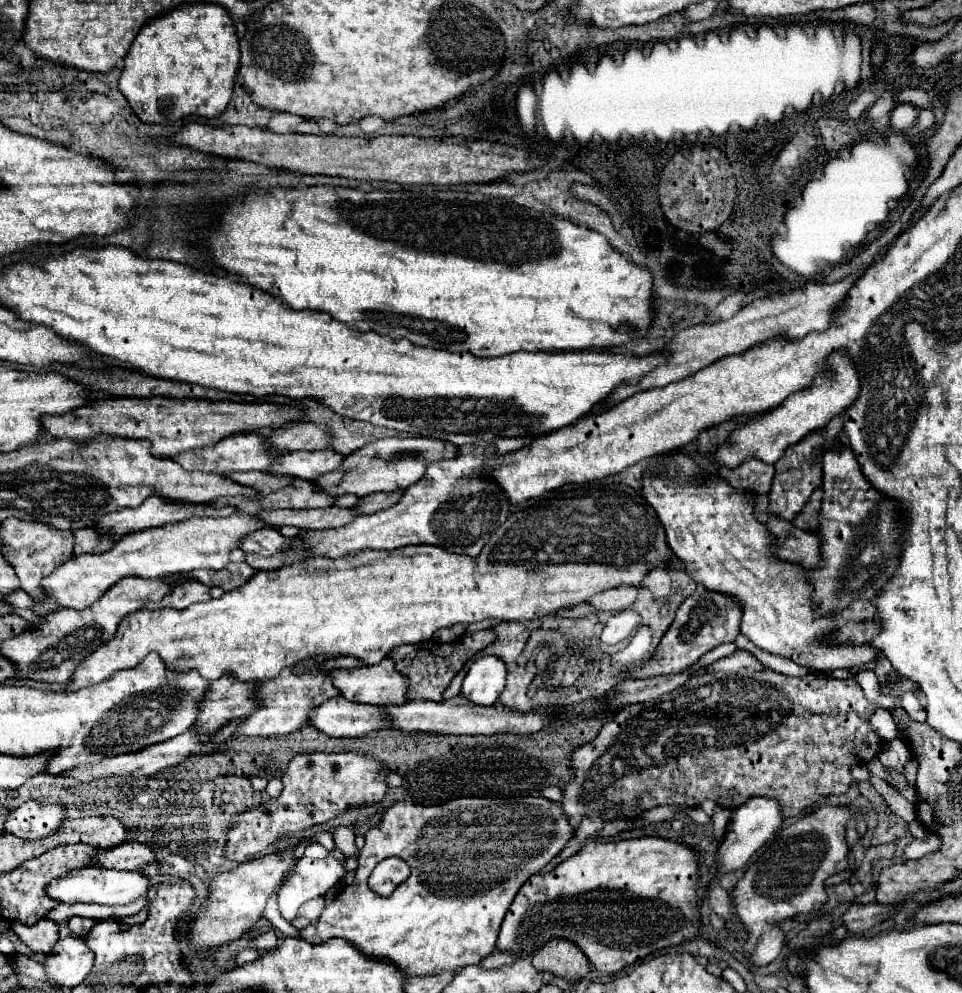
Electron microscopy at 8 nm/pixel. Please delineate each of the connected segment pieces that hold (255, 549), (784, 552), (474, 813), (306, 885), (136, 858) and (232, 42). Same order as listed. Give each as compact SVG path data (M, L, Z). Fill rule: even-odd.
M269 527L269 529L253 531L247 537L243 537L239 547L245 553L255 553L261 557L273 557L273 555L285 551L289 545L291 545L291 537L285 537L279 531Z
M793 527L787 539L777 539L777 541L779 541L779 549L777 549L779 559L805 565L807 569L813 569L821 563L819 535Z
M461 797L429 807L397 801L387 809L381 825L365 835L365 847L359 855L355 881L343 887L331 905L323 909L319 921L301 929L301 935L309 943L323 943L331 937L343 937L355 943L365 955L393 961L407 975L427 975L465 965L479 965L485 955L497 949L499 927L521 885L531 875L539 873L553 857L557 857L571 841L573 833L575 829L569 825L561 805L545 797L517 797L517 801ZM391 855L407 861L411 875L399 883L389 897L383 897L369 889L367 879L375 865Z
M309 843L305 849L305 855L299 859L293 875L287 879L287 883L279 891L279 911L281 911L283 919L291 923L297 915L297 909L303 903L323 897L333 885L337 885L341 881L343 875L345 875L345 869L333 859L333 855L321 843Z
M129 841L109 851L103 849L99 853L99 861L101 861L99 867L107 869L143 869L145 865L157 863L157 855L153 853L153 847Z
M187 3L151 19L137 33L119 79L119 89L143 123L175 123L185 115L215 117L223 113L233 93L233 79L239 69L239 39L225 7L215 3Z

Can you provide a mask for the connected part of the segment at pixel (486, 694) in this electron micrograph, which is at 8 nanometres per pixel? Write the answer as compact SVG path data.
M477 657L463 679L461 695L479 705L493 705L505 687L505 677L507 669L499 657Z

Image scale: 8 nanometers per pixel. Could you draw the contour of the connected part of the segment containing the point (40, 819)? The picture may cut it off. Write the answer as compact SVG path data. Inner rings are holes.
M35 799L25 801L5 821L5 833L21 839L43 839L57 833L61 821L67 819L67 807L61 803L41 803Z

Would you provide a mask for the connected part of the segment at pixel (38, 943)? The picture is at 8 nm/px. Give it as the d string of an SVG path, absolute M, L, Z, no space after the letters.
M39 919L31 927L15 923L13 931L27 943L33 953L49 953L49 949L53 949L53 945L59 941L59 925L51 919Z

